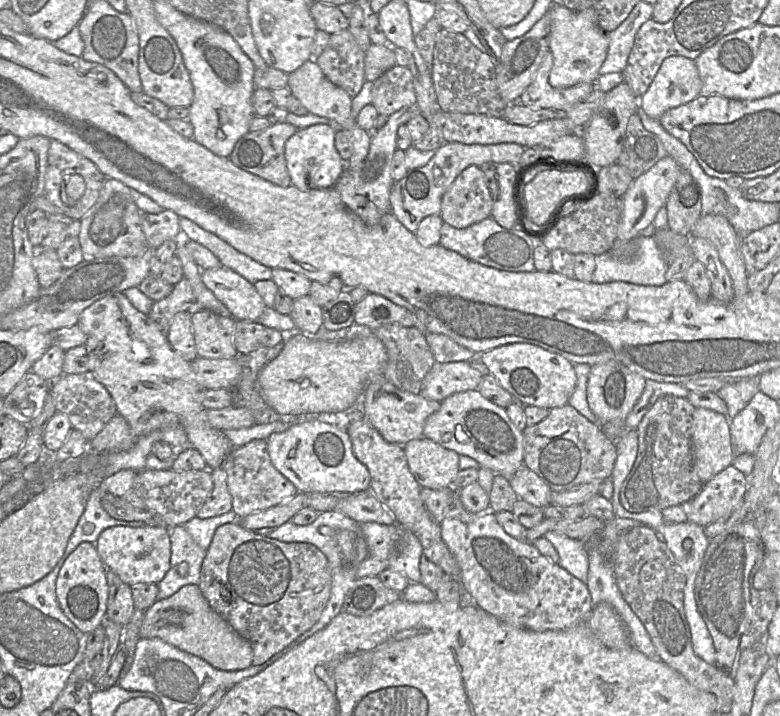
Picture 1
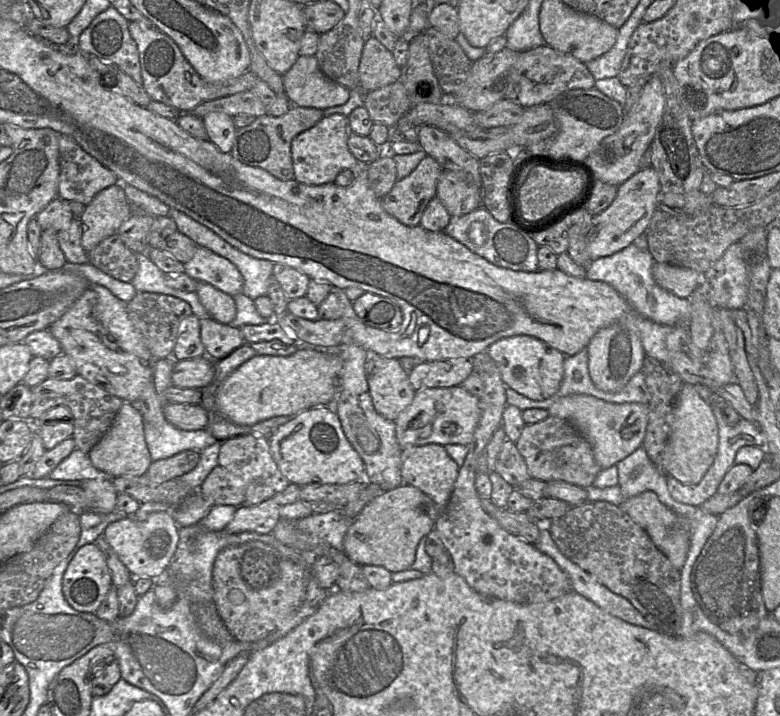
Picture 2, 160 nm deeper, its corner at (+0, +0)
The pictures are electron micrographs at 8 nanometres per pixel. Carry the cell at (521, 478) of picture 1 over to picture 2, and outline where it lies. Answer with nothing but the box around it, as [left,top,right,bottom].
[495,439,531,487]

